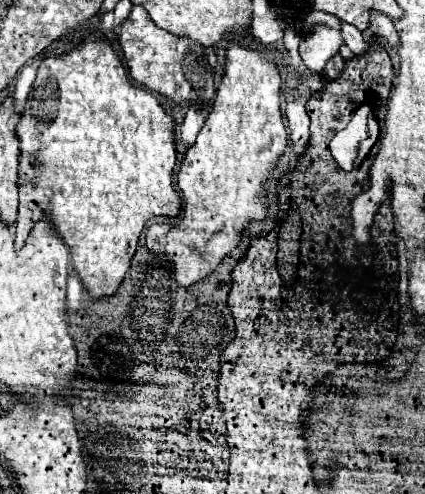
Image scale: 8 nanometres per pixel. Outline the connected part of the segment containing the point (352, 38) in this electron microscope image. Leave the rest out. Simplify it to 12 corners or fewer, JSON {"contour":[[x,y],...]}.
{"contour":[[340,21],[340,35],[354,55],[366,51],[362,31]]}

